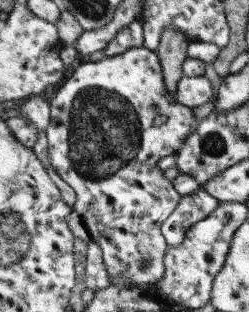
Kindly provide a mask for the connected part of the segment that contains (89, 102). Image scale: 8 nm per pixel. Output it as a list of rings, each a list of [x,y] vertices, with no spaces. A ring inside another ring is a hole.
[[[144,45],[138,48],[131,48],[124,54],[118,54],[113,57],[106,57],[104,60],[82,63],[75,71],[71,72],[69,78],[59,88],[55,97],[51,99],[52,111],[50,126],[48,126],[48,138],[50,146],[50,158],[52,158],[52,167],[60,176],[76,190],[77,199],[75,204],[75,211],[80,216],[83,225],[85,226],[91,240],[96,241],[102,247],[102,254],[104,261],[111,277],[112,285],[117,280],[127,282],[125,288],[140,288],[149,291],[153,287],[153,282],[157,282],[165,270],[164,258],[168,246],[164,243],[164,238],[160,233],[160,224],[168,218],[168,215],[176,205],[178,200],[181,200],[177,190],[172,188],[172,182],[166,180],[162,176],[162,170],[156,166],[160,158],[170,156],[172,152],[176,152],[176,148],[180,148],[184,136],[187,136],[188,128],[192,124],[192,108],[181,105],[179,102],[174,101],[169,94],[168,88],[165,86],[164,72],[161,70],[159,64],[160,60],[154,51],[148,50]]]

